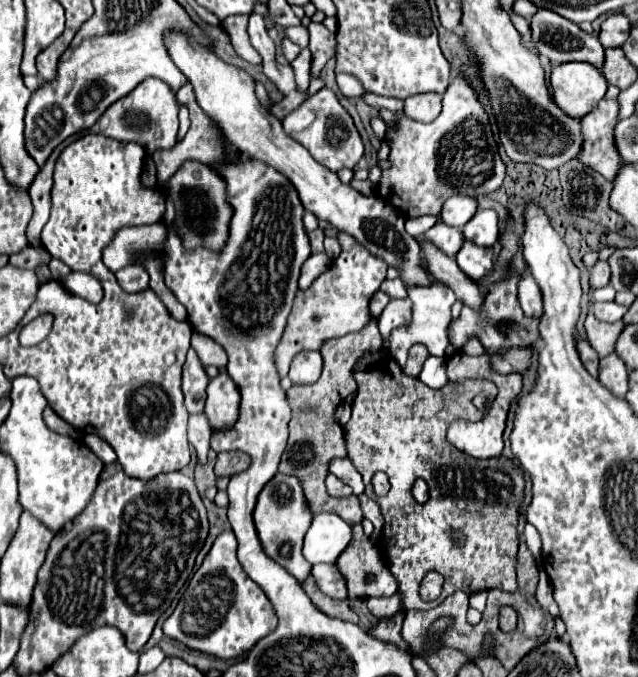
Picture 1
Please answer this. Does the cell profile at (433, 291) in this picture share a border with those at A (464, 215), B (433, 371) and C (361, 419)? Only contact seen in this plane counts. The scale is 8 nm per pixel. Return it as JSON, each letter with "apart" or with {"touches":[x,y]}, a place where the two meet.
{"A":"apart","B":{"touches":[438,357]},"C":{"touches":[392,355]}}

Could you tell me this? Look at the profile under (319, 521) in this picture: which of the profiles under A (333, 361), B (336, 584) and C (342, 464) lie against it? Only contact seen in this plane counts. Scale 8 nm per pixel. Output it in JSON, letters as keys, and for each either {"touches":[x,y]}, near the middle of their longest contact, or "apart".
{"A":{"touches":[337,514]},"B":{"touches":[323,562]},"C":"apart"}

